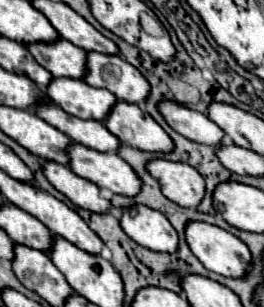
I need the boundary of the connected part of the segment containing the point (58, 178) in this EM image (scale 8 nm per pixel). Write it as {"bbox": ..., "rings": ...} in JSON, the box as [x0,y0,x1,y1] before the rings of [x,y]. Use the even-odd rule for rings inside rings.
{"bbox":[42,160,110,212],"rings":[[[44,160],[42,172],[50,180],[50,184],[58,192],[62,192],[74,206],[90,212],[106,212],[110,208],[110,202],[100,198],[98,186],[90,180],[84,180],[82,176],[76,176],[68,166],[56,164],[54,160]]]}

